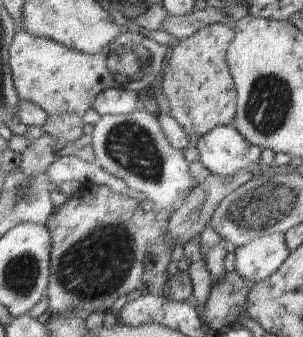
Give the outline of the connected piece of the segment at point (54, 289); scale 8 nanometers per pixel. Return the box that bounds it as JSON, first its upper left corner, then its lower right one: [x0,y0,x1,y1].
[47,182,175,315]

